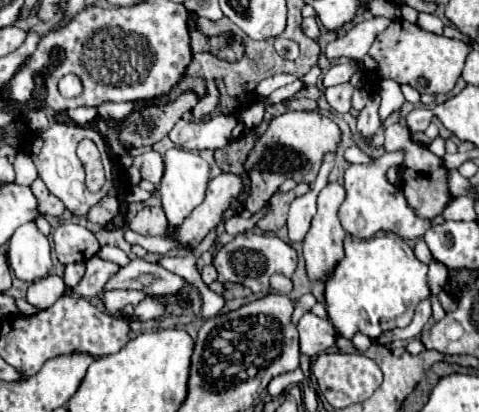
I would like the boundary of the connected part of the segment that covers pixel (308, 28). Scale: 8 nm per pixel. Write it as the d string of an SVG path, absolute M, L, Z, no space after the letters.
M315 17L303 19L301 29L303 29L303 33L305 33L307 37L311 37L311 39L317 39L317 35L319 35L319 25L317 25L317 19L315 19Z

